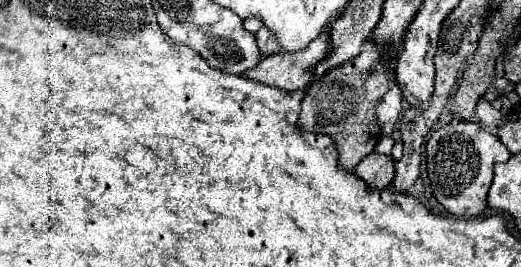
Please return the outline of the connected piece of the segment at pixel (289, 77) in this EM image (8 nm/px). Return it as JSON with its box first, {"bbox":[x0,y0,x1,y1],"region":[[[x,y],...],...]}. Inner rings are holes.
{"bbox":[244,30,328,94],"region":[[[328,30],[326,34],[322,34],[322,38],[316,38],[306,50],[300,50],[298,54],[272,54],[272,56],[266,56],[258,62],[256,68],[252,70],[246,70],[244,76],[246,78],[252,78],[260,84],[266,84],[266,86],[274,86],[274,88],[280,88],[288,94],[294,94],[298,90],[304,90],[308,84],[310,84],[310,74],[314,74],[314,62],[318,62],[318,58],[322,58],[322,52],[326,52],[326,38],[328,36]]]}

